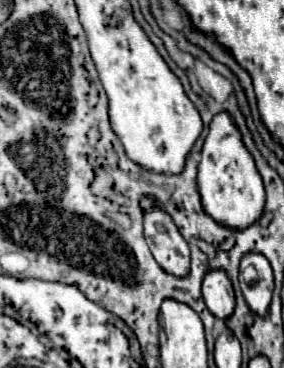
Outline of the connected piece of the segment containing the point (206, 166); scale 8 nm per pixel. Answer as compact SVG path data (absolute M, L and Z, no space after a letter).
M229 112L215 114L209 124L209 134L201 150L197 184L199 184L199 194L205 212L225 226L247 228L263 212L265 190L263 190L261 174L257 172L255 160L245 148L241 132L235 126Z

